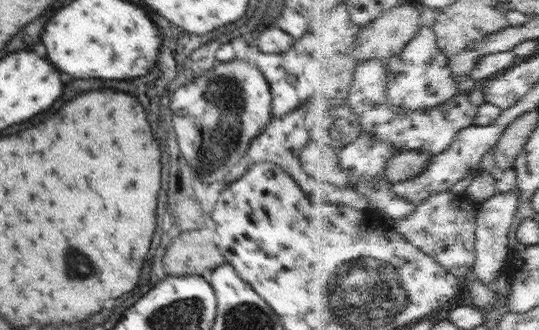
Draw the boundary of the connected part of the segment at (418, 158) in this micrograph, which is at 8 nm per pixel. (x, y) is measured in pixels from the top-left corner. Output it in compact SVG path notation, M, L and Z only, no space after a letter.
M403 149L387 163L387 178L393 184L416 178L428 168L432 160L434 156L429 152Z

